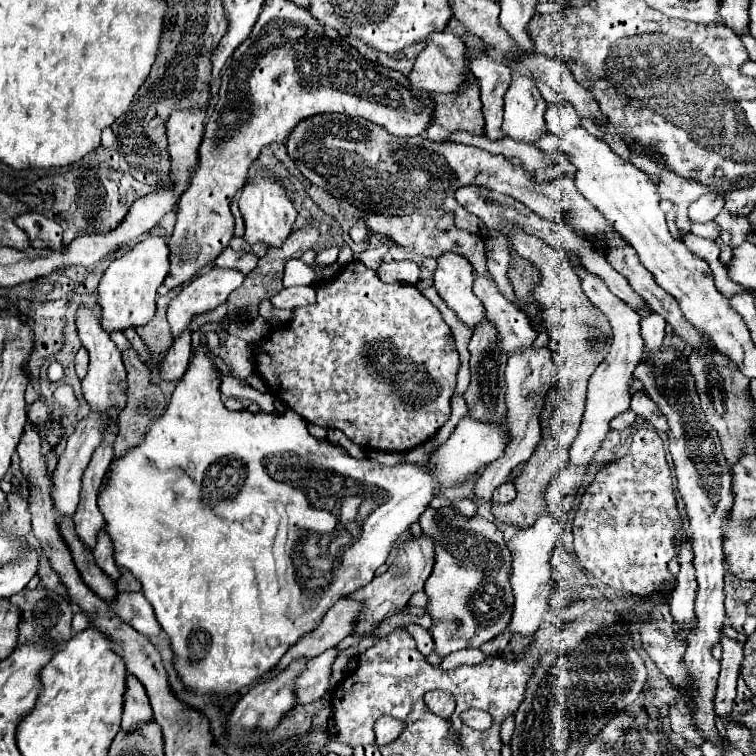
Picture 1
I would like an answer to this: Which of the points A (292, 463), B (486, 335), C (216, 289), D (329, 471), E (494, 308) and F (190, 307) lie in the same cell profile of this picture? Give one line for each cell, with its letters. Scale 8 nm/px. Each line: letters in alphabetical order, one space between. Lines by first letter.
A D
B
C F
E

